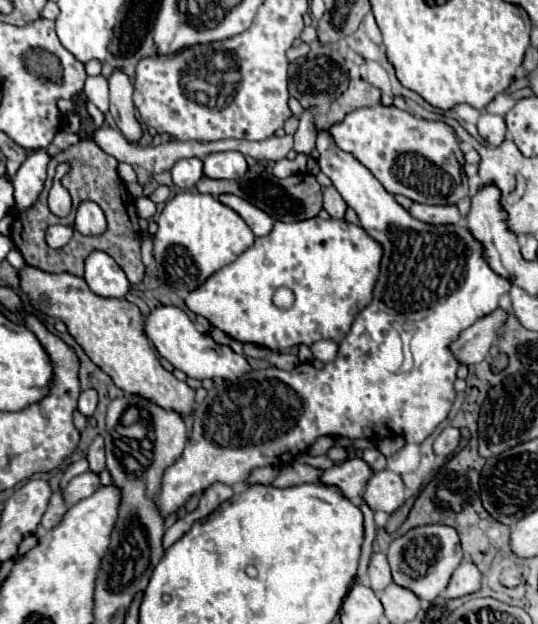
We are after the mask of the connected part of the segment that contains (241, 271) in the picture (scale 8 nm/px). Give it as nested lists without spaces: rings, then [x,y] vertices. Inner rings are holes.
[[[333,218],[275,222],[273,230],[267,236],[259,236],[255,244],[245,250],[233,264],[217,270],[205,280],[205,284],[191,290],[185,298],[185,304],[191,312],[207,318],[211,326],[223,330],[227,336],[243,344],[257,344],[275,352],[299,344],[311,346],[317,340],[333,340],[339,344],[349,334],[355,316],[371,300],[371,292],[379,276],[379,262],[381,244],[377,244],[361,226]],[[281,286],[295,294],[295,302],[287,310],[281,310],[271,302],[275,290]]]

